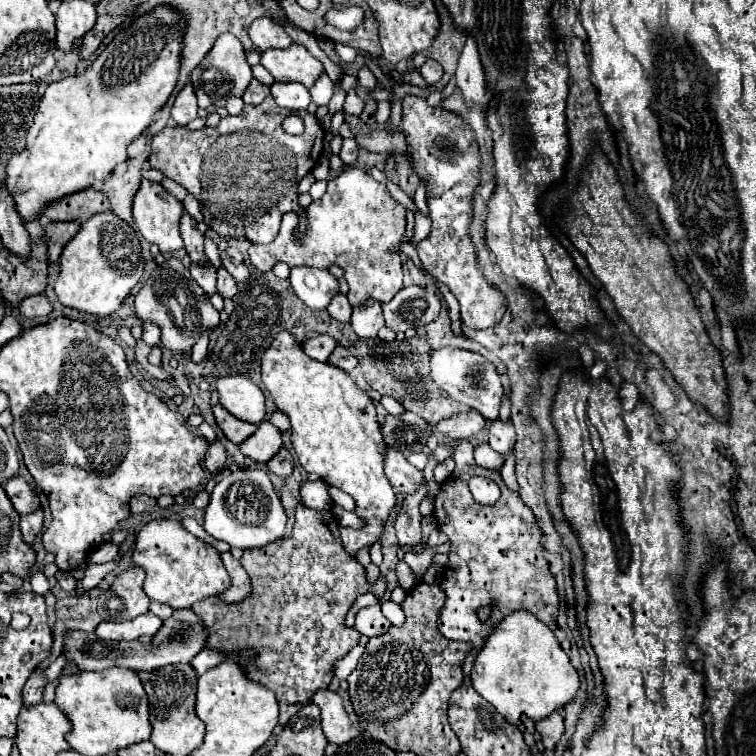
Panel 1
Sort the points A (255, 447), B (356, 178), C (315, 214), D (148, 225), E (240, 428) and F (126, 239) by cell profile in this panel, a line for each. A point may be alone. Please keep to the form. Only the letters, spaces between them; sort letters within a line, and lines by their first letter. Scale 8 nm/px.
A
B C
D
E
F

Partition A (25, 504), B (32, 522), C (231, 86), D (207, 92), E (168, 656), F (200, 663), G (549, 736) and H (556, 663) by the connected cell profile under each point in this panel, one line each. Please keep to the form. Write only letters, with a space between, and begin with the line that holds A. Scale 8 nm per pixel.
A
B
C D
E
F
G
H

